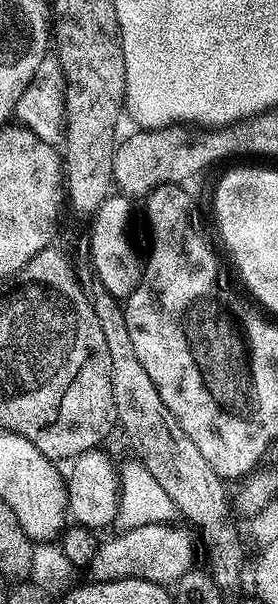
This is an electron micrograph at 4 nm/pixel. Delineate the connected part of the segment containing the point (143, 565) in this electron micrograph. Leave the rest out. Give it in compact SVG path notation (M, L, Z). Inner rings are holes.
M150 524L132 530L122 530L107 542L106 539L99 541L96 556L92 556L88 567L89 581L115 582L125 578L139 578L161 586L177 584L195 565L195 539L193 537L190 539L184 531L176 527L168 524L164 530L158 530L158 525Z

